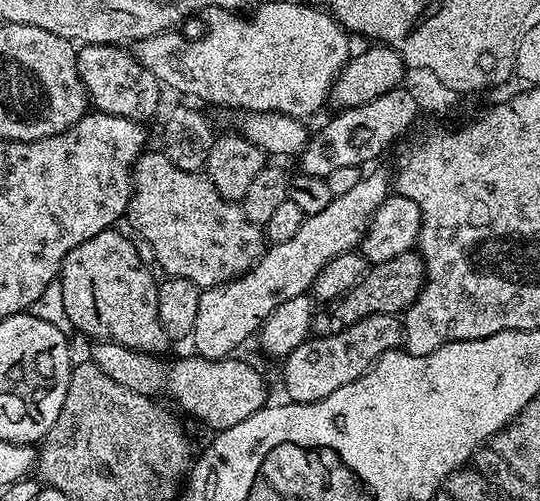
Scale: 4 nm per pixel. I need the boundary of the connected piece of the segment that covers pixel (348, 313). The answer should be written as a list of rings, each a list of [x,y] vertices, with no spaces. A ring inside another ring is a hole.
[[[412,250],[393,258],[389,262],[372,264],[364,274],[363,280],[353,286],[346,294],[337,300],[332,300],[324,310],[316,311],[313,332],[315,336],[332,336],[353,322],[361,322],[361,318],[369,318],[373,314],[402,314],[411,307],[412,302],[419,297],[425,283],[423,258],[418,251]]]

